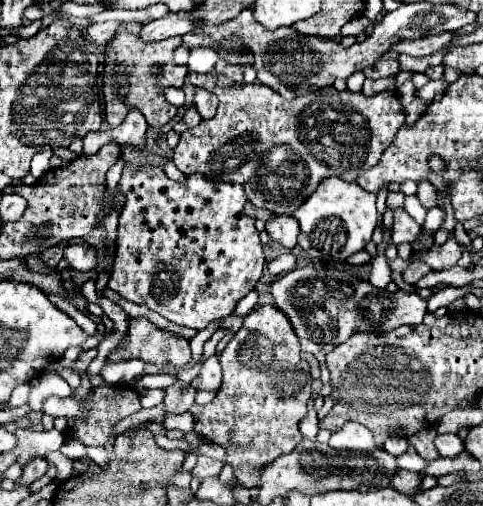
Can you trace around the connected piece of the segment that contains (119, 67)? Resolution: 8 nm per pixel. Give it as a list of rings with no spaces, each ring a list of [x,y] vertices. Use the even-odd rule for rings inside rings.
[[[123,24],[121,30],[117,30],[111,50],[101,60],[101,76],[103,76],[103,100],[105,100],[105,118],[111,126],[121,124],[123,116],[129,112],[131,106],[137,106],[139,112],[145,116],[149,126],[163,126],[167,124],[175,114],[177,108],[169,104],[163,96],[163,88],[167,86],[183,86],[185,80],[185,66],[177,66],[173,62],[173,50],[181,44],[179,40],[163,40],[163,42],[151,42],[145,44],[137,38],[137,32],[141,32],[139,24]],[[161,64],[163,66],[163,78],[155,80],[151,74],[151,66]]]

